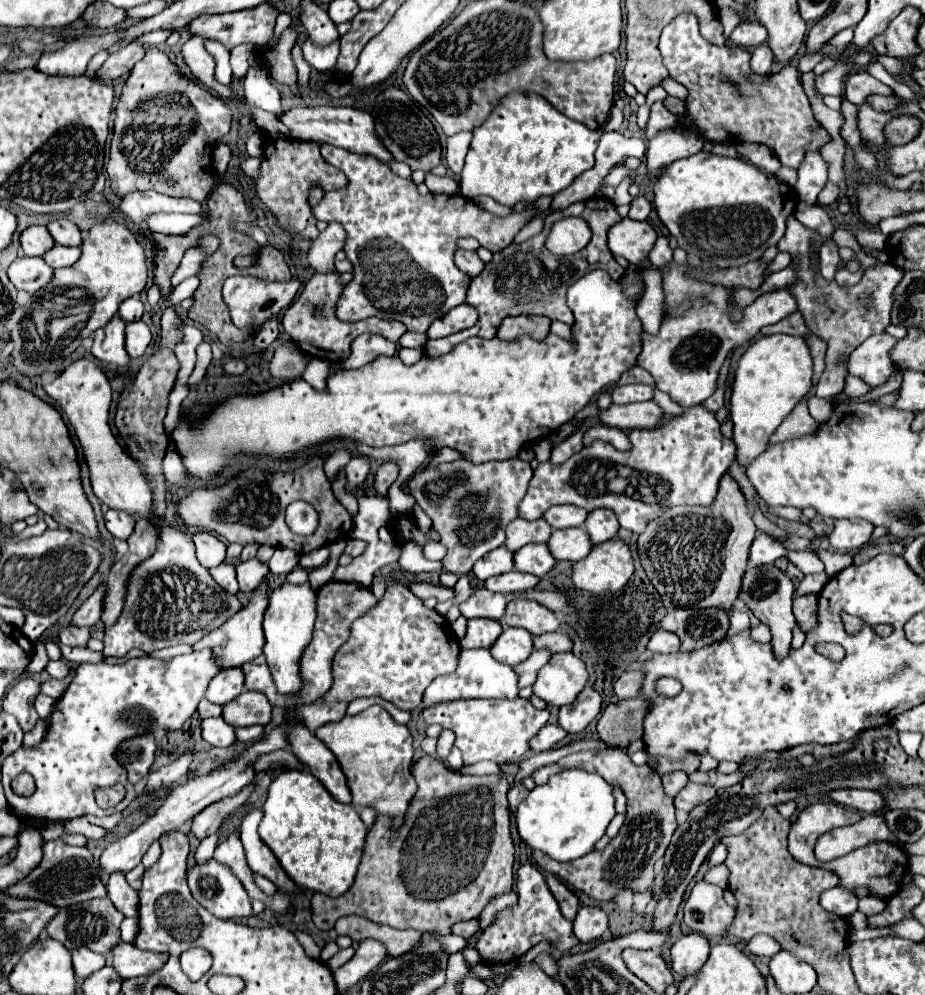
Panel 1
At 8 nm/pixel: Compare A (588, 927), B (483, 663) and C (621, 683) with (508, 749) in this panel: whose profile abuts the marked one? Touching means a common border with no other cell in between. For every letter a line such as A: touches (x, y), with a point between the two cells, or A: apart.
A: apart
B: touches (469, 698)
C: apart

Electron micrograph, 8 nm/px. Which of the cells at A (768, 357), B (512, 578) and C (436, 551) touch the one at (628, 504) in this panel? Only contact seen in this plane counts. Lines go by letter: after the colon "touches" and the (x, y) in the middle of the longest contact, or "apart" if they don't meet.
A: touches (735, 448)
B: apart
C: apart

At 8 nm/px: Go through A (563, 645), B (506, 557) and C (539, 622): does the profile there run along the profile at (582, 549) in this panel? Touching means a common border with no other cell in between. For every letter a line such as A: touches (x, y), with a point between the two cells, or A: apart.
A: apart
B: apart
C: apart

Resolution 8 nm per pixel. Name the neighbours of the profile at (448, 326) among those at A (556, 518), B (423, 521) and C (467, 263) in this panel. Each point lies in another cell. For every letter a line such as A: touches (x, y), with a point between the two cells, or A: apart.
A: apart
B: apart
C: apart

